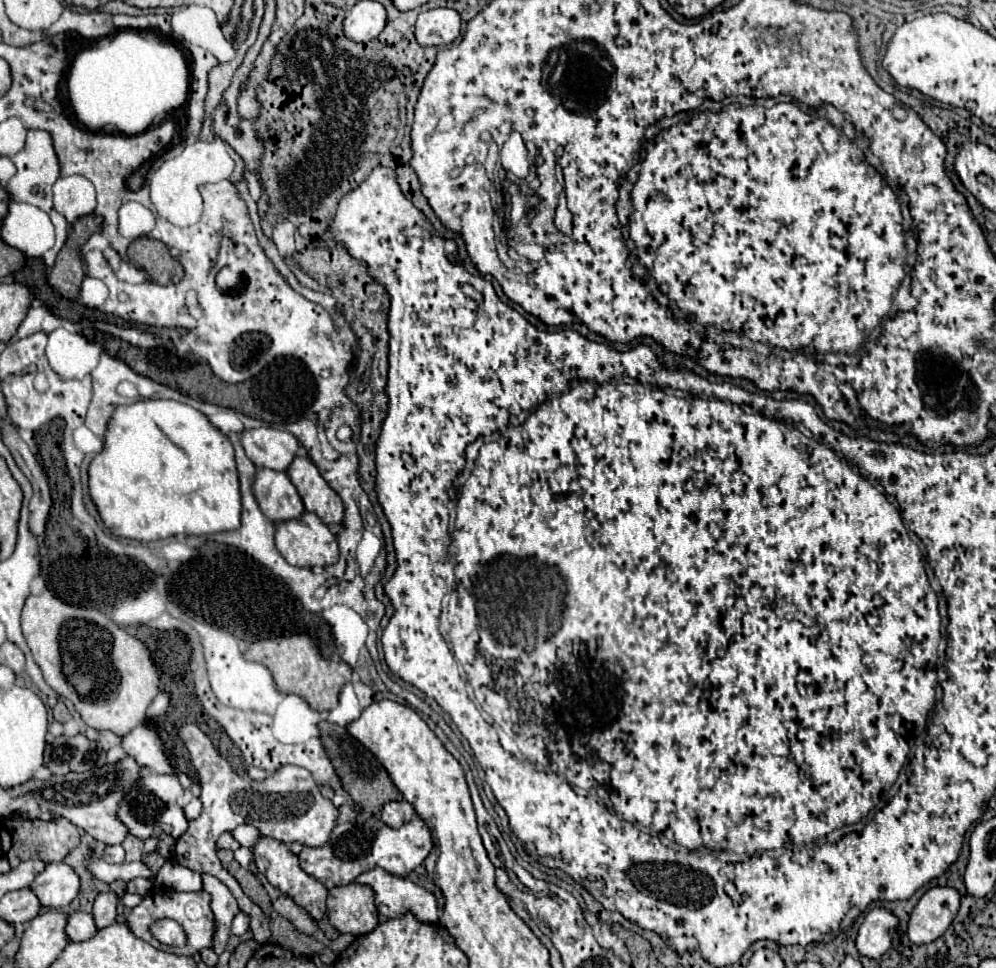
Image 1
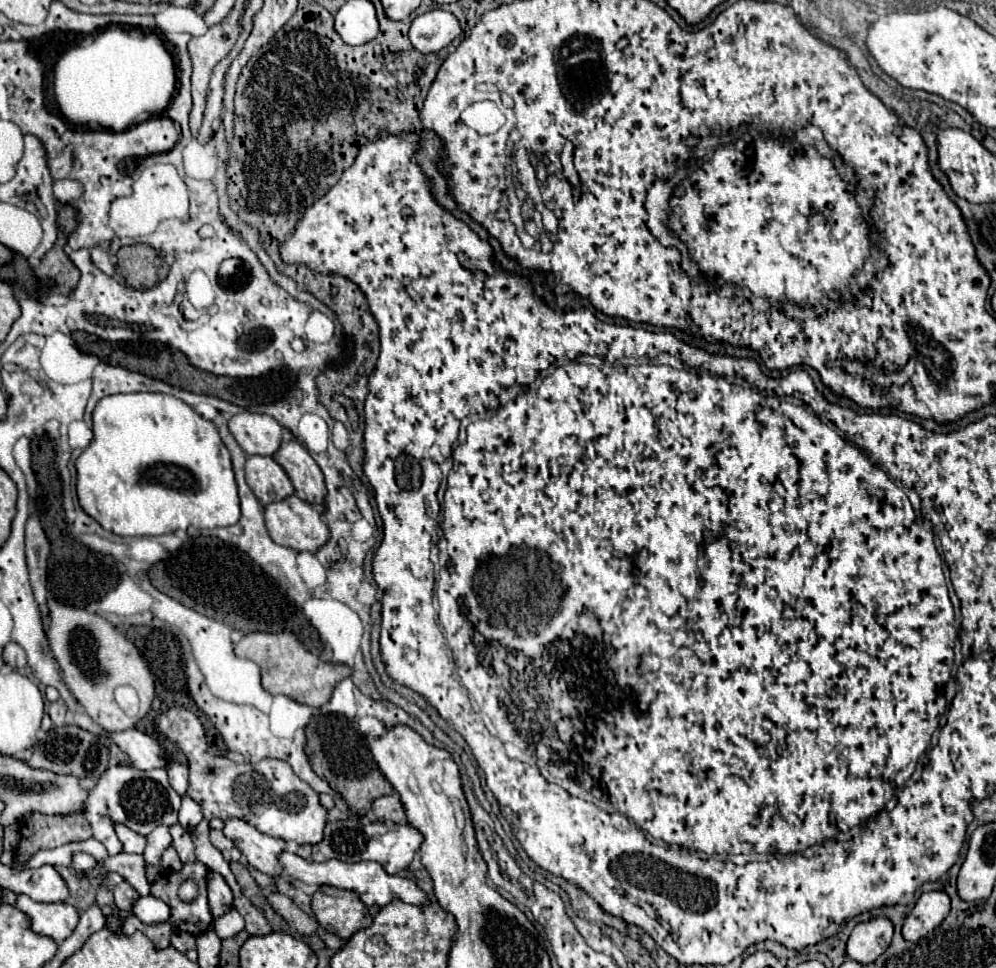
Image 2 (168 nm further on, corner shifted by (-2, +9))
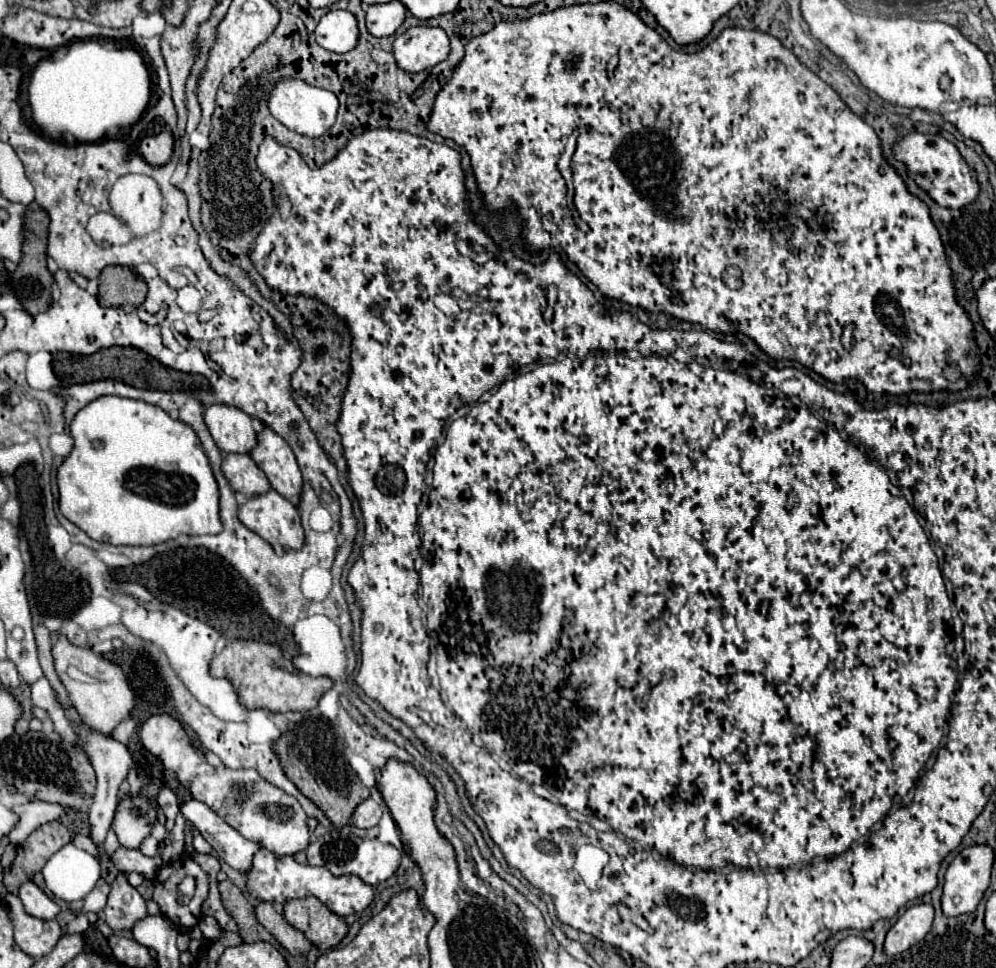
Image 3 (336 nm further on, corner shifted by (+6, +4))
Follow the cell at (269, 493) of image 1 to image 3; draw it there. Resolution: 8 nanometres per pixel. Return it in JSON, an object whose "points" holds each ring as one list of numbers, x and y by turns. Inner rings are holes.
{"points":[[231,454,223,460,223,474,229,480,235,492,245,494,247,498,267,494,271,484,265,472,253,462,249,454]]}

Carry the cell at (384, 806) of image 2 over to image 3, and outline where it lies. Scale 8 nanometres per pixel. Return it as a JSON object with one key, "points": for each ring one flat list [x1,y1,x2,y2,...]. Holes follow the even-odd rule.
{"points":[[367,798,367,800,363,800,363,802,355,808,353,826,357,826,357,828,373,828,373,826,379,824,381,816,383,816,381,806,379,806,373,798]]}

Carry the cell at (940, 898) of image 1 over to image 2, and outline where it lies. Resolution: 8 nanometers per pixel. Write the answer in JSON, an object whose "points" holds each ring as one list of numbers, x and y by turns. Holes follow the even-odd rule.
{"points":[[929,891,923,893,913,911,905,917,903,923,903,937,907,941,919,941,927,933,931,933,949,913,949,897,943,891]]}

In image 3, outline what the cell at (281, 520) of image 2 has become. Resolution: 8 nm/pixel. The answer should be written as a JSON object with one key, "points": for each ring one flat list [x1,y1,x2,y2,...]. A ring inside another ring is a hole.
{"points":[[269,490,267,494,261,494,261,496,253,496,245,504,241,504,239,506,239,520,249,530,259,534,265,542,269,542,271,546,279,544,283,548,299,550,305,544,305,532,303,532,303,526,301,526,299,510,287,498,277,494,275,490]]}

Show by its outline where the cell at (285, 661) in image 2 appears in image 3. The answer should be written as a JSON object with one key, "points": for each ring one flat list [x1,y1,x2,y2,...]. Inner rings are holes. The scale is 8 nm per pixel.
{"points":[[255,640,229,642,211,662,211,674,225,676,235,682,241,702,247,708,267,708,271,712,307,712,319,704,319,698,333,688,333,680,303,674,287,660,279,646]]}

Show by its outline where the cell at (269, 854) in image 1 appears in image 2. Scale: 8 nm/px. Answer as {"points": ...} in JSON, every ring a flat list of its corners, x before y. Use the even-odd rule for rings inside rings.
{"points":[[227,819,223,833,233,839,235,847,245,855,247,863,261,873,275,877,281,873,279,853,285,849,283,839,269,837,261,831,257,831,253,825,249,825,243,819]]}

